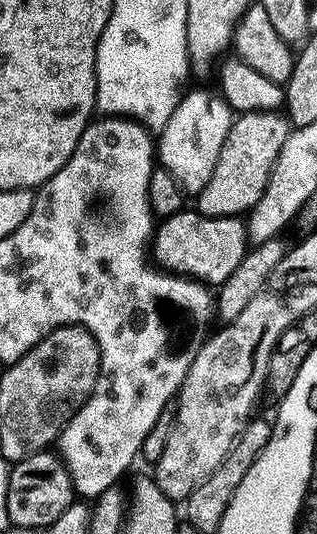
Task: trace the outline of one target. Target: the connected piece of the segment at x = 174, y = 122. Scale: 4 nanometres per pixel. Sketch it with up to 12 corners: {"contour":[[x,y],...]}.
{"contour":[[188,90],[158,136],[162,170],[198,197],[237,118]]}

